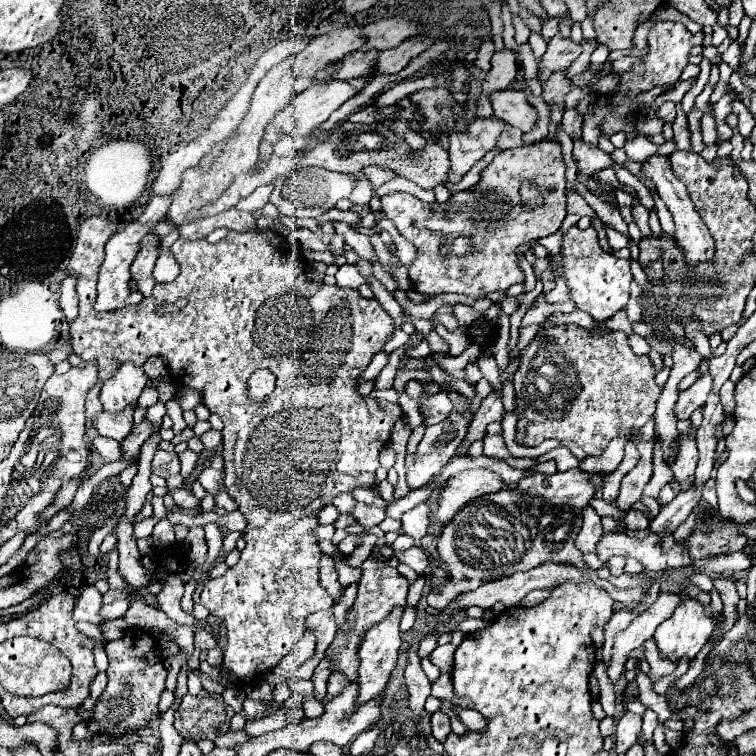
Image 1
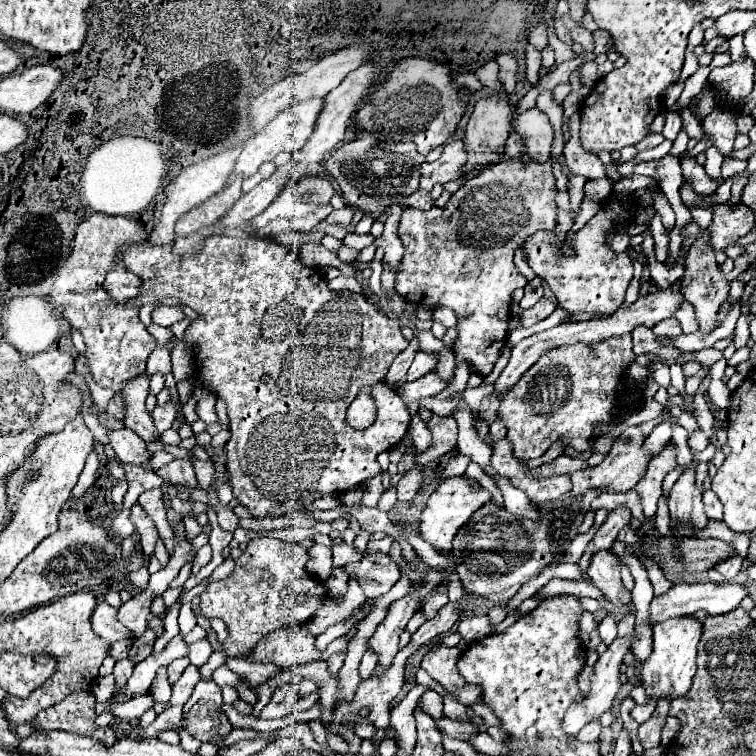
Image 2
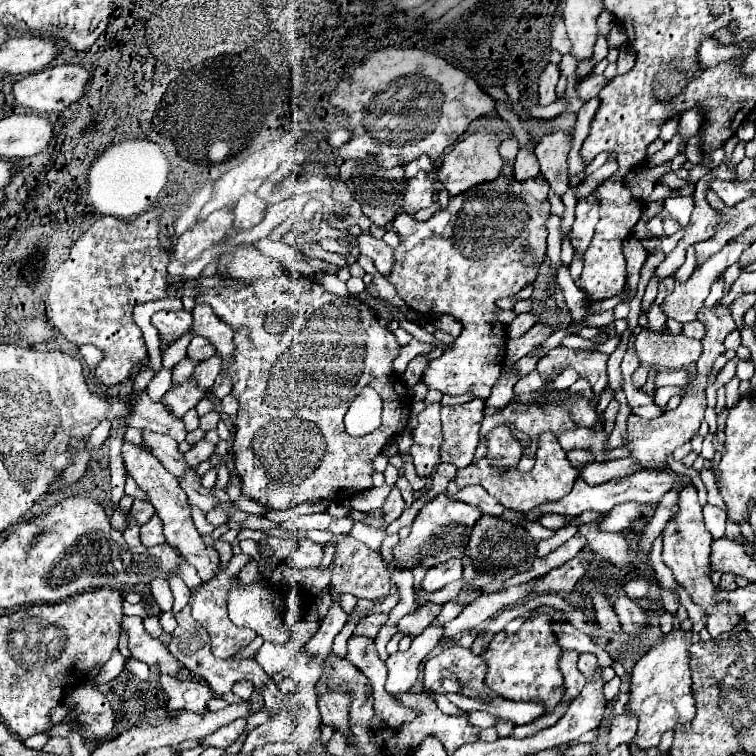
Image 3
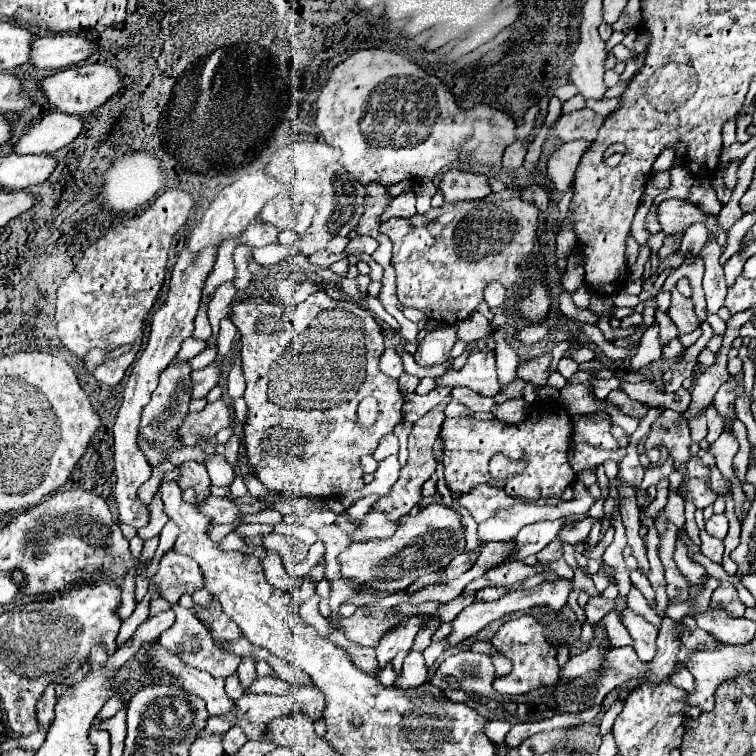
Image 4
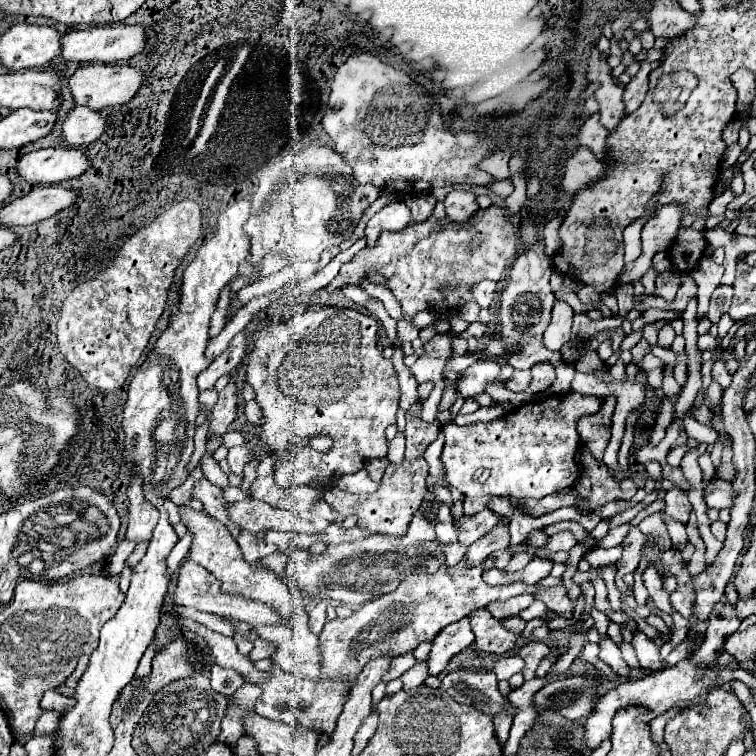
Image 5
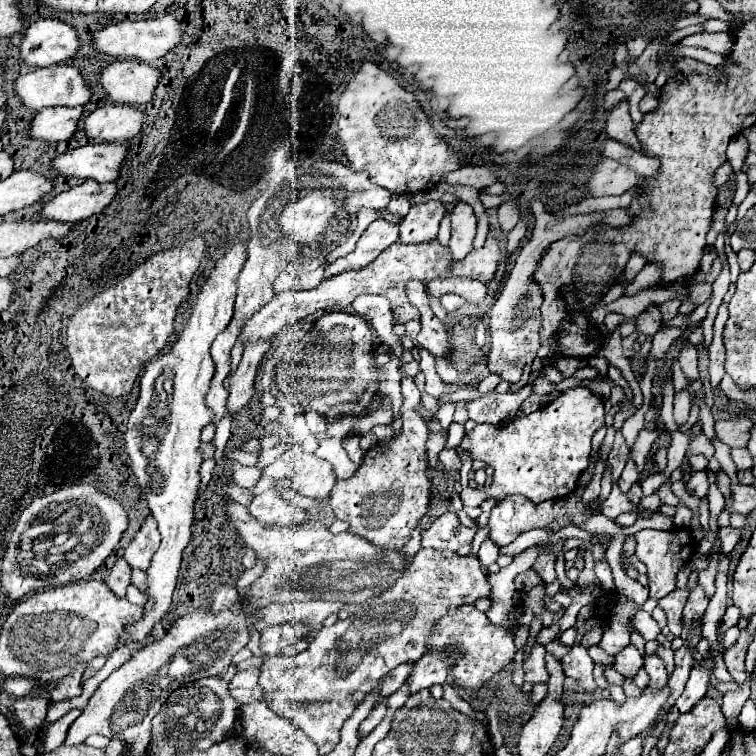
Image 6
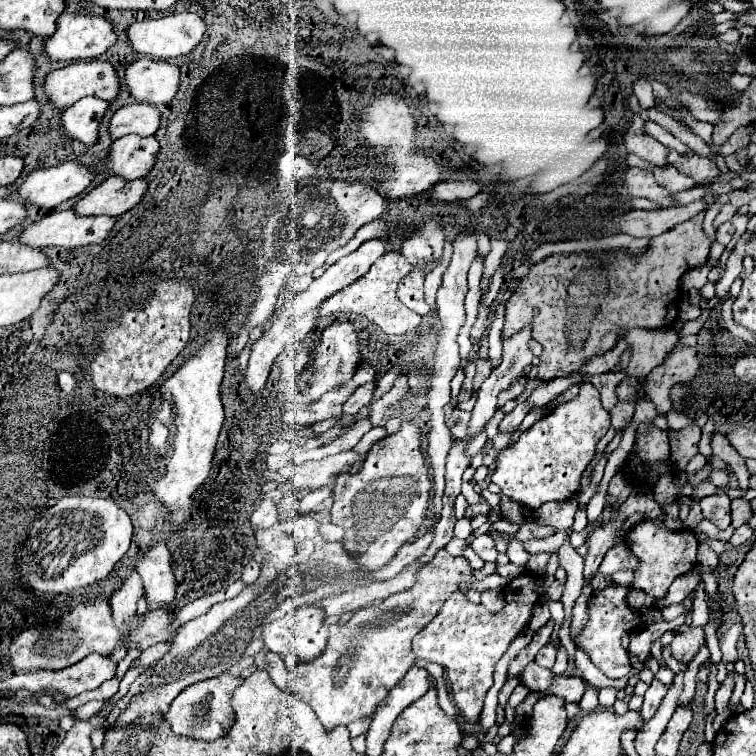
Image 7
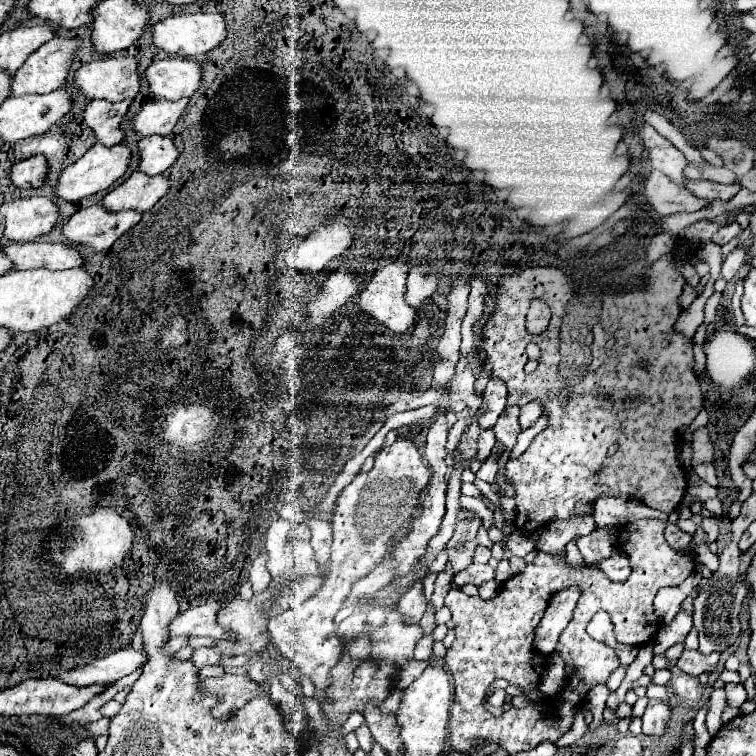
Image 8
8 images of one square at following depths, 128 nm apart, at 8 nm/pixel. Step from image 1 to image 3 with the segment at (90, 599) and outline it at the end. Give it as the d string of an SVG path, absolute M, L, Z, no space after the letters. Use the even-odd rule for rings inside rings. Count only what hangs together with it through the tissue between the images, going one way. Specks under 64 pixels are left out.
M124 616L122 630L128 632L130 652L136 660L140 660L148 666L156 666L160 670L160 674L168 674L168 676L180 680L180 672L184 670L184 666L174 656L170 656L170 652L164 648L164 644L158 638L152 638L144 630L140 618Z

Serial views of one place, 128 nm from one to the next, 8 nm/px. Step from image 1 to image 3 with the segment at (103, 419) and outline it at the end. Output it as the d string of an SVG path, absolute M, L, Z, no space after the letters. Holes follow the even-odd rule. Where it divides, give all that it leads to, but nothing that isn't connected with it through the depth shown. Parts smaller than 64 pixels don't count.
M126 442L124 448L122 448L122 456L124 456L124 464L126 464L126 470L128 474L136 480L136 484L148 494L152 506L156 508L156 514L162 518L164 522L164 536L166 536L166 542L174 548L180 550L180 554L198 570L198 576L208 582L212 580L214 576L218 576L222 570L220 570L220 556L218 552L204 544L202 536L198 534L194 522L192 522L192 508L184 496L184 490L180 488L178 480L156 460L156 456L152 456L150 452Z

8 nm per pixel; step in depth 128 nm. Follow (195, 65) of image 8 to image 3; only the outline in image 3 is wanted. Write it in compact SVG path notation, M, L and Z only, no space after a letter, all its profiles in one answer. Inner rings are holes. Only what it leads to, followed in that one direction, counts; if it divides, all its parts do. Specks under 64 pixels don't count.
M62 64L62 66L52 66L52 68L46 68L42 72L34 72L34 74L26 76L24 80L14 84L12 94L20 106L30 108L38 114L60 112L62 108L76 104L84 96L88 80L90 80L90 72L86 68L82 68L80 64Z

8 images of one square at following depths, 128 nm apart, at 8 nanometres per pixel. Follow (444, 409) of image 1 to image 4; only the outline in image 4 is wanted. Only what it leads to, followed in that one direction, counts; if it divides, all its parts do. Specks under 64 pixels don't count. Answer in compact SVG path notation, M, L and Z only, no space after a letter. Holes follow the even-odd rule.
M436 406L414 424L414 428L408 436L408 464L400 470L400 478L392 486L392 490L386 496L378 498L376 504L372 504L372 510L380 510L386 514L388 520L396 522L402 516L406 516L414 506L418 506L418 502L422 500L422 484L436 472L436 460L432 456L432 446L440 434L442 422L444 422L444 410L442 410L442 406Z

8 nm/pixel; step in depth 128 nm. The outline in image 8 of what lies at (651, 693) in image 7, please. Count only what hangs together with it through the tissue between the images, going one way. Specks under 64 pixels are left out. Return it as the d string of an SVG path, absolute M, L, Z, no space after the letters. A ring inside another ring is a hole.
M650 700L642 716L642 734L658 738L664 734L664 728L668 722L670 722L670 708L664 702Z

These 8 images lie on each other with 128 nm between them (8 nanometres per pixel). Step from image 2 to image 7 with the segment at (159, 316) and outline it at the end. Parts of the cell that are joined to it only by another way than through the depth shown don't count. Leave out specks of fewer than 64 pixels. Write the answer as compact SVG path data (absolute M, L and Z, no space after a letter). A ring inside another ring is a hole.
M158 542L138 564L138 574L142 576L148 610L160 610L170 606L176 594L176 580L170 568L170 552L164 542Z

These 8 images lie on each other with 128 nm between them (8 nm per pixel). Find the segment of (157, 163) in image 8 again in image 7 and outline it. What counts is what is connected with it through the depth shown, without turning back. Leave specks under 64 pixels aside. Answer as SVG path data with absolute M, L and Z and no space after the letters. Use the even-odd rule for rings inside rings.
M128 134L124 138L114 140L110 148L108 168L116 176L122 176L124 180L136 180L152 170L158 154L160 154L160 142L154 136L144 138Z

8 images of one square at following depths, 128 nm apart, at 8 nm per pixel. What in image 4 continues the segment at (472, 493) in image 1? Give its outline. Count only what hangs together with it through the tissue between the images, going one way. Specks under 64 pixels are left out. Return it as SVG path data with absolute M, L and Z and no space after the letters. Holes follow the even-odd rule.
M430 504L416 514L400 520L398 530L384 540L370 540L364 544L350 544L340 554L340 576L346 580L370 586L372 590L400 592L416 578L444 568L456 554L464 552L464 534L460 516L442 504Z

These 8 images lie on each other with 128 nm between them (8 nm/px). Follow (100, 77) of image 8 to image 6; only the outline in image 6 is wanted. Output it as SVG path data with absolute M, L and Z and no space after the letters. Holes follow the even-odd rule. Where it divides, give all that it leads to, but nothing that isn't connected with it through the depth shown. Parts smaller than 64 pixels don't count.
M56 64L48 68L38 68L26 76L16 80L16 92L24 100L24 104L32 110L48 108L48 106L84 106L92 100L92 90L82 78L80 68L70 64Z

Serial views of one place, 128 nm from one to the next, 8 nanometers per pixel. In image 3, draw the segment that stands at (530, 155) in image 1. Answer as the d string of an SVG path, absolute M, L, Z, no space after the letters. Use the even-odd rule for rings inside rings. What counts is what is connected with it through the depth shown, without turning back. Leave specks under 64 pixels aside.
M540 176L534 180L508 180L496 178L494 182L478 184L468 192L450 198L450 204L444 210L438 210L428 222L418 222L408 214L396 214L392 222L392 230L400 236L400 246L394 248L394 266L388 276L398 296L418 314L426 318L438 318L442 314L450 314L460 320L466 330L461 332L451 349L444 352L442 358L432 360L422 374L422 380L428 388L436 388L444 394L464 394L472 392L476 398L486 400L490 396L490 388L498 380L506 354L506 330L494 318L494 310L498 308L496 298L514 296L528 284L532 284L538 276L536 268L530 268L522 262L520 254L524 248L542 254L546 250L546 218L550 214L548 202L548 182Z

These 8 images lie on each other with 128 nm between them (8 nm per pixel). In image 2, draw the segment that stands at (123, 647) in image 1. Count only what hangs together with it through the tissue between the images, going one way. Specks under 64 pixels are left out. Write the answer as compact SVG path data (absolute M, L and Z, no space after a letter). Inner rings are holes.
M118 660L116 666L114 666L114 676L116 676L116 682L118 682L118 690L126 686L126 680L130 678L132 674L132 666L130 666L130 660Z

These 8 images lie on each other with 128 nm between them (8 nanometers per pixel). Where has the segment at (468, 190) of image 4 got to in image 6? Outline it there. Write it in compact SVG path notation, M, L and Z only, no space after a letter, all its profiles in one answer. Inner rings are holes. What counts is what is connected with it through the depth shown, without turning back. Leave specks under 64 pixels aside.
M456 202L450 216L452 216L452 238L450 238L452 260L462 260L472 250L472 240L476 234L476 216L466 202Z

